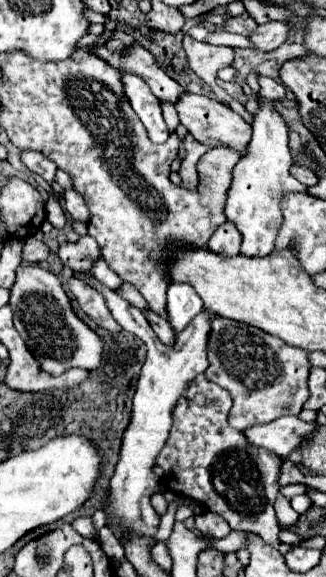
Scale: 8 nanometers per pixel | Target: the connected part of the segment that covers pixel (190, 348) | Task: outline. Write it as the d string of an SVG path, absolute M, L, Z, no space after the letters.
M74 272L72 274L76 280L92 286L98 290L114 320L126 330L138 336L146 346L148 346L148 358L142 366L142 374L138 380L138 388L134 394L134 406L132 406L132 420L130 426L124 432L122 438L122 450L120 450L120 462L116 466L116 474L110 480L110 502L106 506L108 514L108 526L116 534L140 534L152 538L160 526L160 516L154 512L150 506L150 496L156 492L156 474L152 472L154 460L164 446L164 440L168 438L170 426L172 426L172 410L180 394L186 390L186 384L198 374L208 368L208 330L210 322L216 314L208 312L206 308L192 318L192 322L186 326L184 332L176 338L174 348L166 348L154 334L154 330L148 326L148 320L144 314L134 308L130 302L126 302L120 294L116 294L112 288L104 286L96 278L90 278L86 272Z

